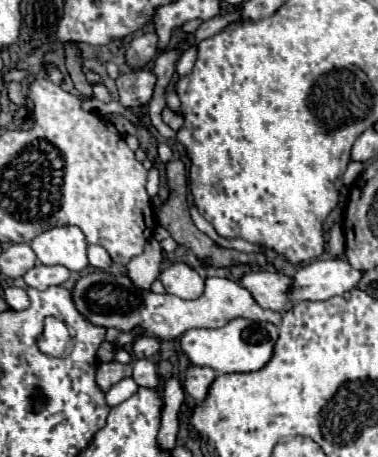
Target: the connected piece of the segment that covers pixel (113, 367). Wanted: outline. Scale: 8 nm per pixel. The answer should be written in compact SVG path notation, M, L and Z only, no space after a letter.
M103 362L97 368L97 384L101 390L109 390L115 382L123 380L125 376L131 376L131 364L121 364L121 362Z

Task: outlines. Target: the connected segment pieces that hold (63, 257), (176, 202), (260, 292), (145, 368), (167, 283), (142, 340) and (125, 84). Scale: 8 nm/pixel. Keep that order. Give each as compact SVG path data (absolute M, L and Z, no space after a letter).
M77 226L51 228L39 234L31 248L41 264L61 264L73 272L81 272L87 262L87 238Z
M171 160L167 162L167 184L169 184L169 200L161 206L159 214L157 214L157 222L169 230L169 234L173 236L173 240L185 248L189 248L203 264L207 266L239 266L239 264L257 264L257 266L263 266L267 260L265 260L265 254L247 254L247 252L237 252L237 250L229 250L229 248L221 248L217 246L207 234L203 234L201 230L197 230L197 226L193 224L191 216L189 216L189 206L187 206L187 170L185 170L185 164L181 160Z
M249 272L241 278L241 284L253 294L261 308L273 312L287 312L293 308L291 300L287 300L287 288L291 288L291 276L281 272Z
M149 359L135 360L135 362L133 362L133 380L135 380L139 386L147 386L147 388L157 386L155 364Z
M173 264L161 274L161 282L169 294L185 300L195 300L203 294L205 280L187 264Z
M139 336L133 344L133 354L137 358L151 358L159 350L161 350L161 342L159 338L153 338L153 336Z
M135 70L121 74L117 78L119 102L127 108L145 106L153 96L155 84L157 84L157 74L153 70Z

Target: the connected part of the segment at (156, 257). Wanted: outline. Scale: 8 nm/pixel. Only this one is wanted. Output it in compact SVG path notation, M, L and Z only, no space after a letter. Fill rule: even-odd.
M153 238L147 242L145 252L135 256L129 264L127 264L127 276L131 278L131 282L141 288L141 290L149 290L153 280L159 276L159 266L161 266L161 244Z

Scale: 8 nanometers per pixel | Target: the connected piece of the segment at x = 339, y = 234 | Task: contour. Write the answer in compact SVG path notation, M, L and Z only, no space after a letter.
M333 224L329 230L329 242L327 248L333 256L343 256L345 252L345 238L343 238L343 230L339 224Z

